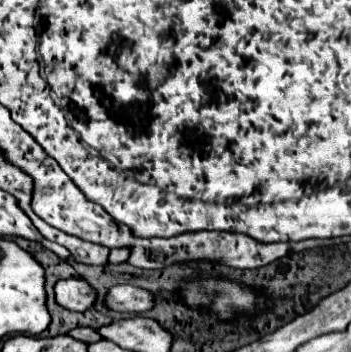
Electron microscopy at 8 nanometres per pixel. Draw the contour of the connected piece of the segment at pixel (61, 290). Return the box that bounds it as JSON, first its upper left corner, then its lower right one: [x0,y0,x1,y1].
[54,278,96,312]

